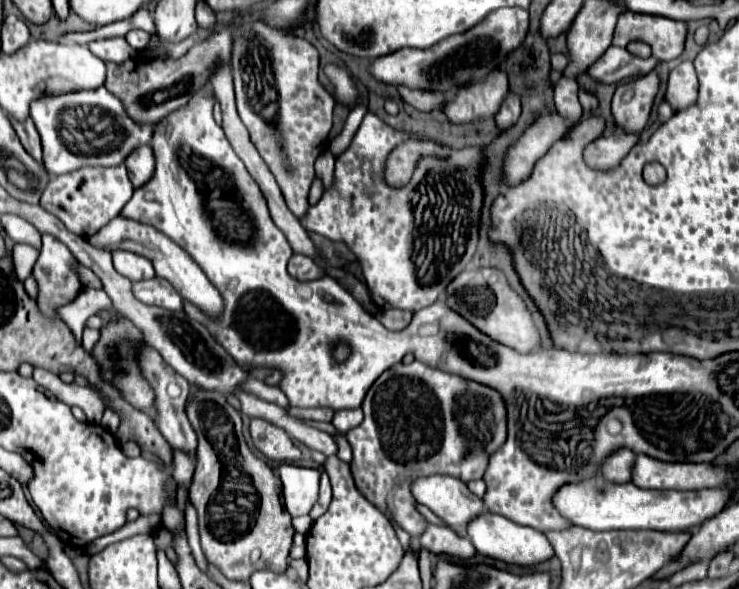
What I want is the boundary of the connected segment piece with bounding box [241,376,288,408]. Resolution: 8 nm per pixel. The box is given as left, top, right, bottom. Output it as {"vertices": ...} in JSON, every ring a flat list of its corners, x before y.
{"vertices":[[249,376,247,381,241,385,241,388,263,400,275,403,284,408,287,407,287,396,284,392,282,392,282,390,280,390,279,387,269,386,264,382]]}

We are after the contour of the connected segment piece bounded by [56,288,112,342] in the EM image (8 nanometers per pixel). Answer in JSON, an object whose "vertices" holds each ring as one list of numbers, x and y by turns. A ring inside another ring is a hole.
{"vertices":[[84,288,76,300,56,308,56,314,72,328,76,340,82,340,82,330,84,330,84,322,102,312,112,308,112,302,108,298,108,294,104,290,94,290,94,288]]}

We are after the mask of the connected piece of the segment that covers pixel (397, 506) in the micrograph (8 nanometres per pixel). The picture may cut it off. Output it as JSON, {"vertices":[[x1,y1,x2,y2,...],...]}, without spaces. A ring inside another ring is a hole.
{"vertices":[[416,360,412,364,394,364,382,372,382,376,370,386,362,402,362,410,362,424,346,432,346,438,352,446,350,470,356,488,392,524,398,524,412,538,420,538,420,534,426,530,426,518,416,510,416,498,410,492,412,482,430,474,446,474,462,482,480,480,486,470,488,454,498,450,498,446,502,446,506,440,506,408,496,390,462,376,430,368]]}

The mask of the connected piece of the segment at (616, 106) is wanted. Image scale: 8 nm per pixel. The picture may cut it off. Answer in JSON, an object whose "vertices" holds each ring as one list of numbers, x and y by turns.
{"vertices":[[650,72,636,82,620,84,616,88,616,94,612,98,612,114,616,118,616,124,620,130,626,132,642,132,650,110,654,104,654,98,658,94,660,76,656,72]]}

